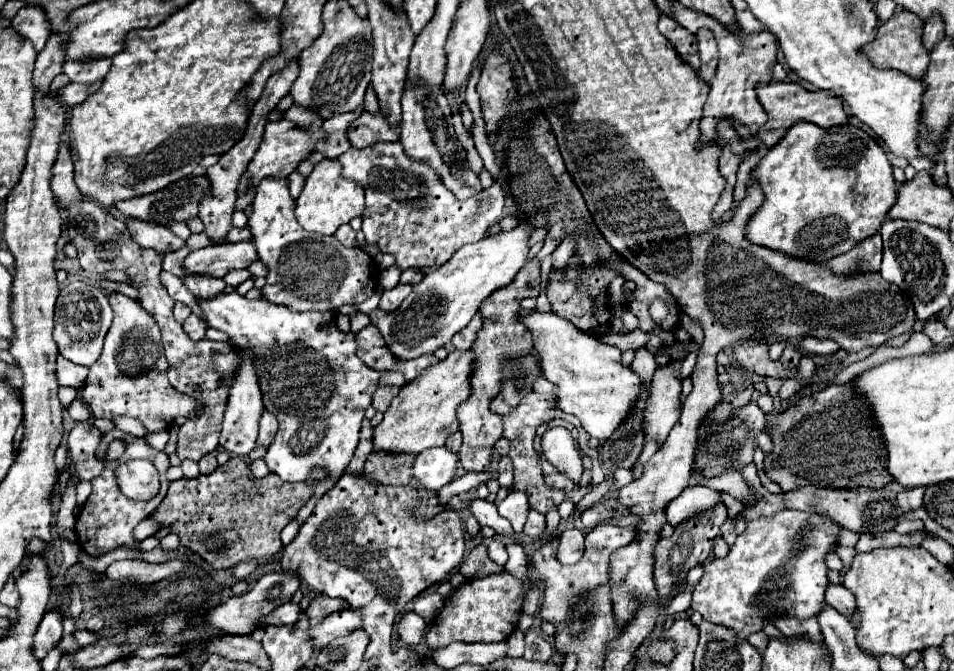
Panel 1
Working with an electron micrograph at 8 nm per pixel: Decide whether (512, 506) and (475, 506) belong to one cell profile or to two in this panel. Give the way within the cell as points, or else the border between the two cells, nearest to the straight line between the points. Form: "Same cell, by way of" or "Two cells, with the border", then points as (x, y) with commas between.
Two cells, with the border (497, 506), (499, 513), (505, 519), (508, 519), (508, 522), (511, 522), (511, 525), (514, 527), (514, 530), (516, 531), (516, 534), (518, 536)

